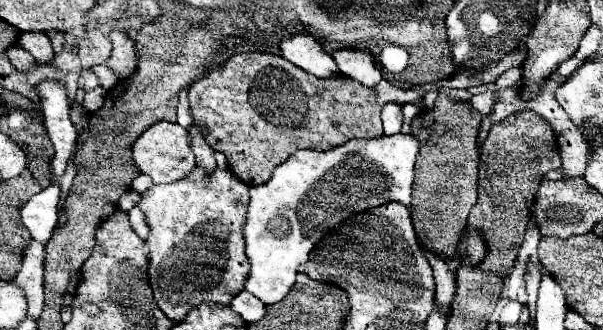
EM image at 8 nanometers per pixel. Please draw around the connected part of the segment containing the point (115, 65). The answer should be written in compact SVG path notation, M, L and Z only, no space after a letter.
M111 32L113 52L107 60L107 66L115 70L121 78L129 78L137 70L137 54L135 44L125 32Z

